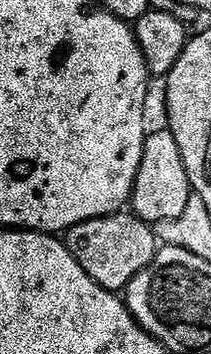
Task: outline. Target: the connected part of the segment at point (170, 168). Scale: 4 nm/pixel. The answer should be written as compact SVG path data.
M169 129L155 132L152 130L143 146L142 161L132 191L131 207L134 214L148 225L175 220L183 215L191 193L191 183L188 181L188 174L185 173L180 150L177 149L174 132Z

